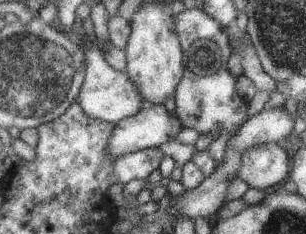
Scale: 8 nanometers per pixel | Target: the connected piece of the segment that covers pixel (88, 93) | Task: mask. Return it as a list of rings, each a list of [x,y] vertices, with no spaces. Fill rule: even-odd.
[[[91,18],[81,22],[82,30],[88,37],[92,46],[86,51],[87,59],[87,74],[86,82],[83,85],[82,91],[78,96],[78,103],[82,105],[83,111],[93,119],[99,121],[109,121],[109,123],[117,124],[123,121],[125,117],[135,115],[137,111],[141,111],[146,106],[137,91],[137,87],[133,87],[133,83],[127,77],[126,71],[117,71],[103,56],[101,45],[96,37],[94,22]]]

